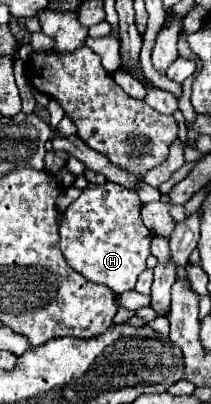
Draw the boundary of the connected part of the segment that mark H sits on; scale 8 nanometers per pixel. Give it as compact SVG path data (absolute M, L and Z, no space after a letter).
M105 182L103 186L89 184L81 196L63 212L59 222L61 252L67 264L95 284L111 288L115 294L133 290L137 276L145 270L145 260L151 254L151 232L141 222L141 200L135 192Z

